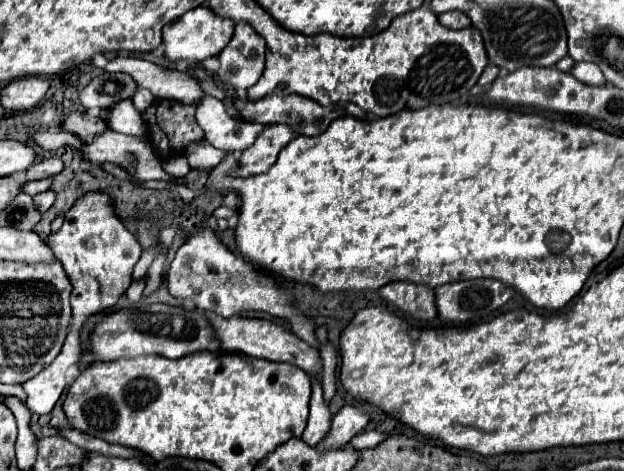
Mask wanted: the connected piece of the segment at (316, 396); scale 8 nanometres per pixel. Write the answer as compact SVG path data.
M311 375L311 381L313 381L313 395L311 395L309 421L307 421L307 427L305 427L305 431L303 431L301 437L307 437L309 445L315 447L317 441L321 441L321 437L325 437L325 433L329 431L331 411L323 403L323 389L321 389L319 377L317 375Z

